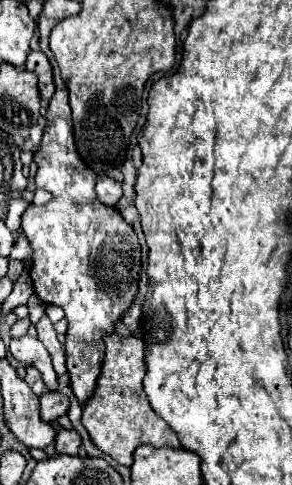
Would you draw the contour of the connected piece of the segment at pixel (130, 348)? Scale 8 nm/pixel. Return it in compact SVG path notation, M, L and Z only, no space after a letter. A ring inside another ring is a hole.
M111 334L105 338L105 346L107 350L101 376L97 380L95 394L83 406L81 420L93 444L123 466L133 464L133 450L141 444L149 444L155 448L161 446L181 448L177 434L169 428L169 424L161 416L155 414L143 392L145 342L137 336Z

